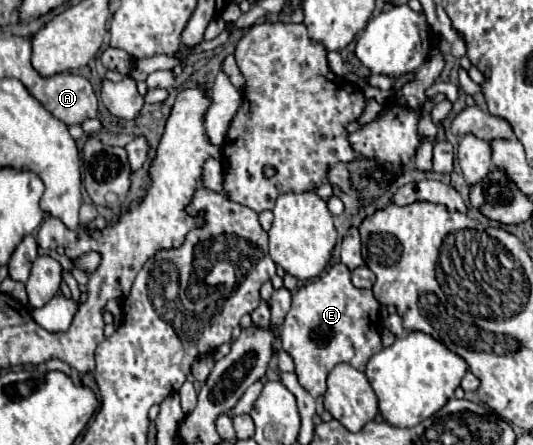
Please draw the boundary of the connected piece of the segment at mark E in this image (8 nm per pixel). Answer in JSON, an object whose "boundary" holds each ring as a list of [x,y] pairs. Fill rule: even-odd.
{"boundary":[[[344,263],[330,267],[324,275],[298,289],[284,319],[280,339],[284,351],[296,363],[300,385],[312,397],[318,397],[326,391],[326,377],[334,365],[348,363],[354,369],[364,371],[368,359],[382,351],[378,311],[380,303],[374,299],[372,289],[354,287],[350,281],[350,269]]]}

